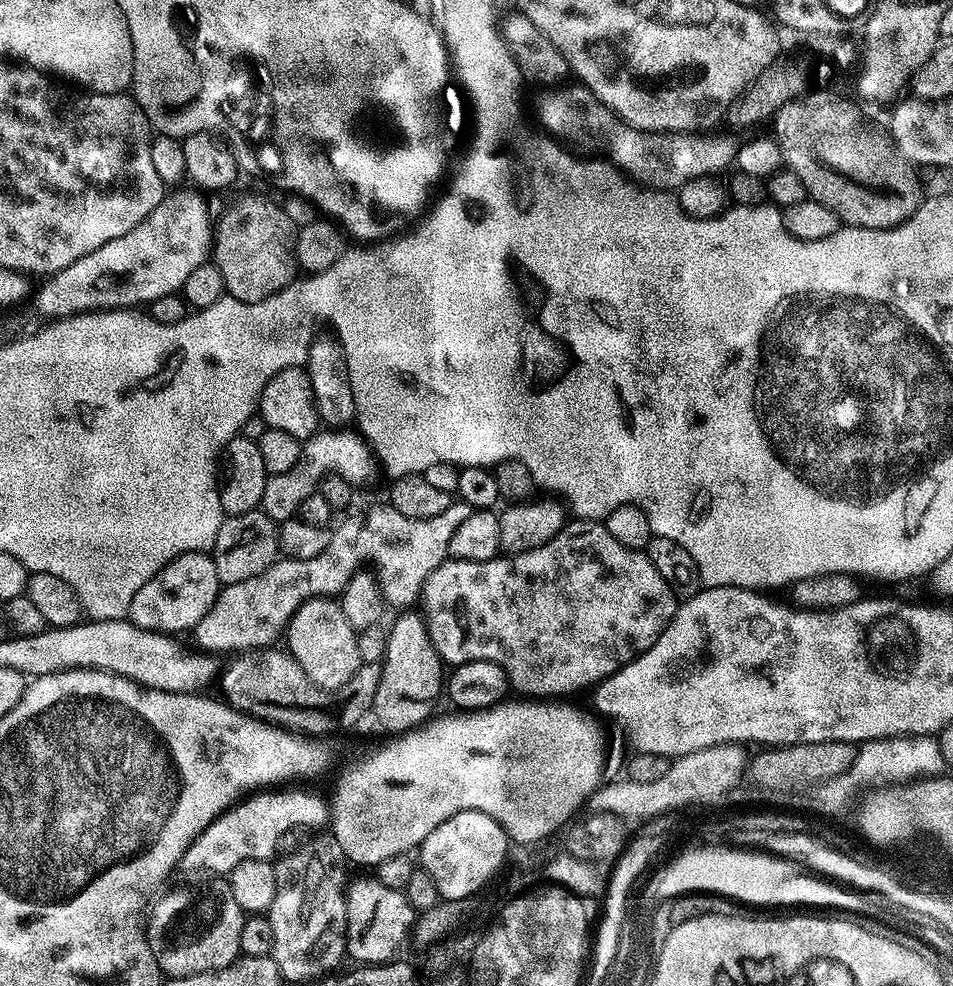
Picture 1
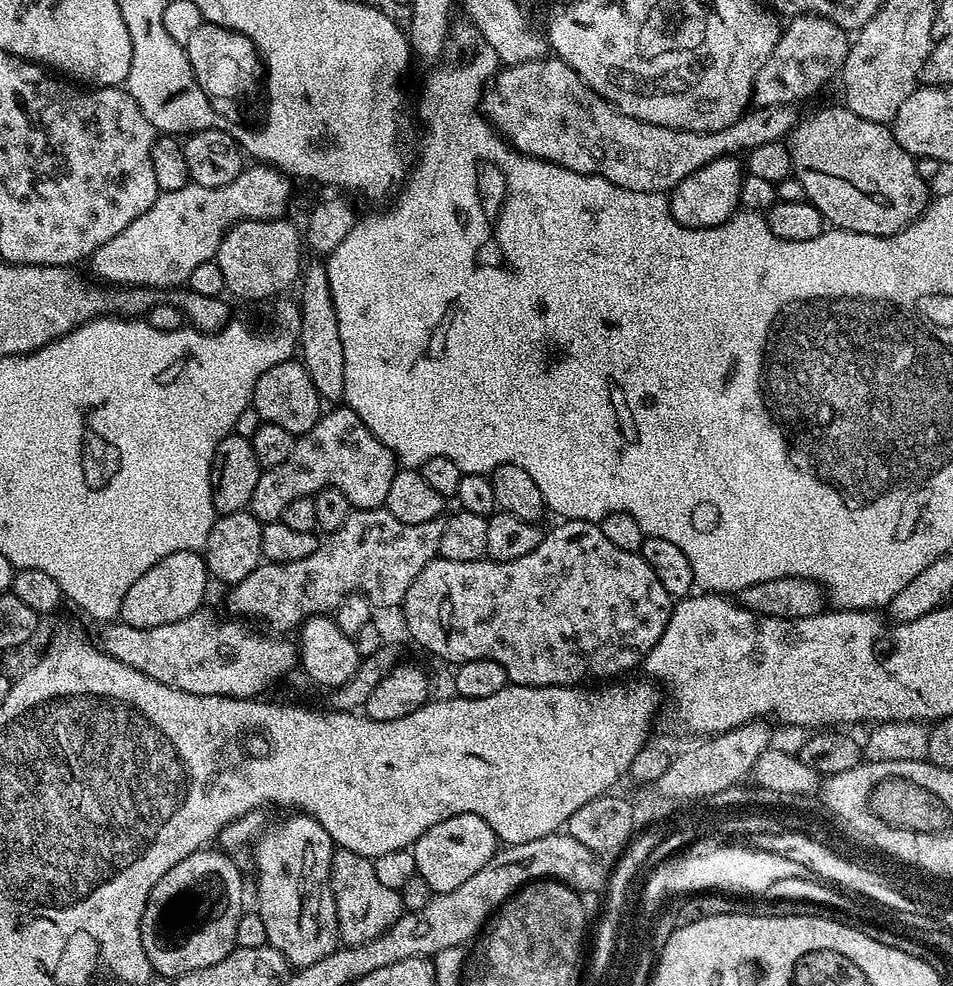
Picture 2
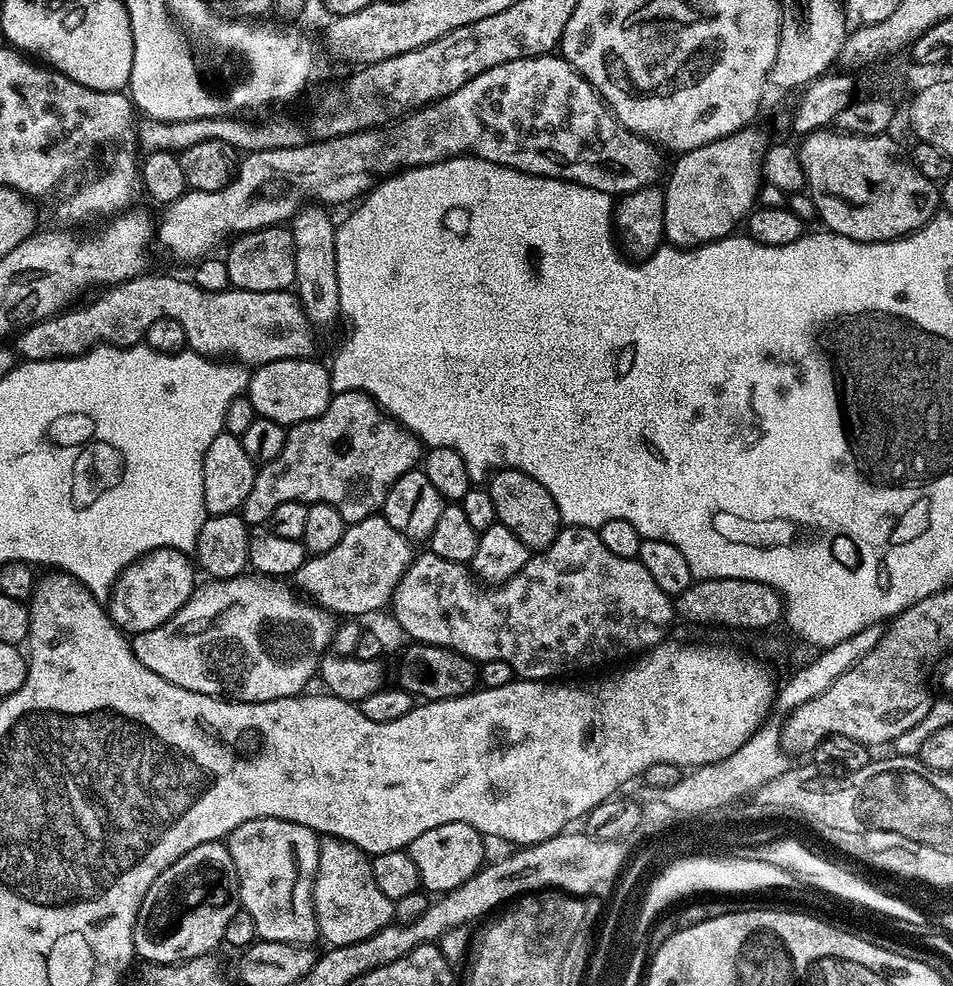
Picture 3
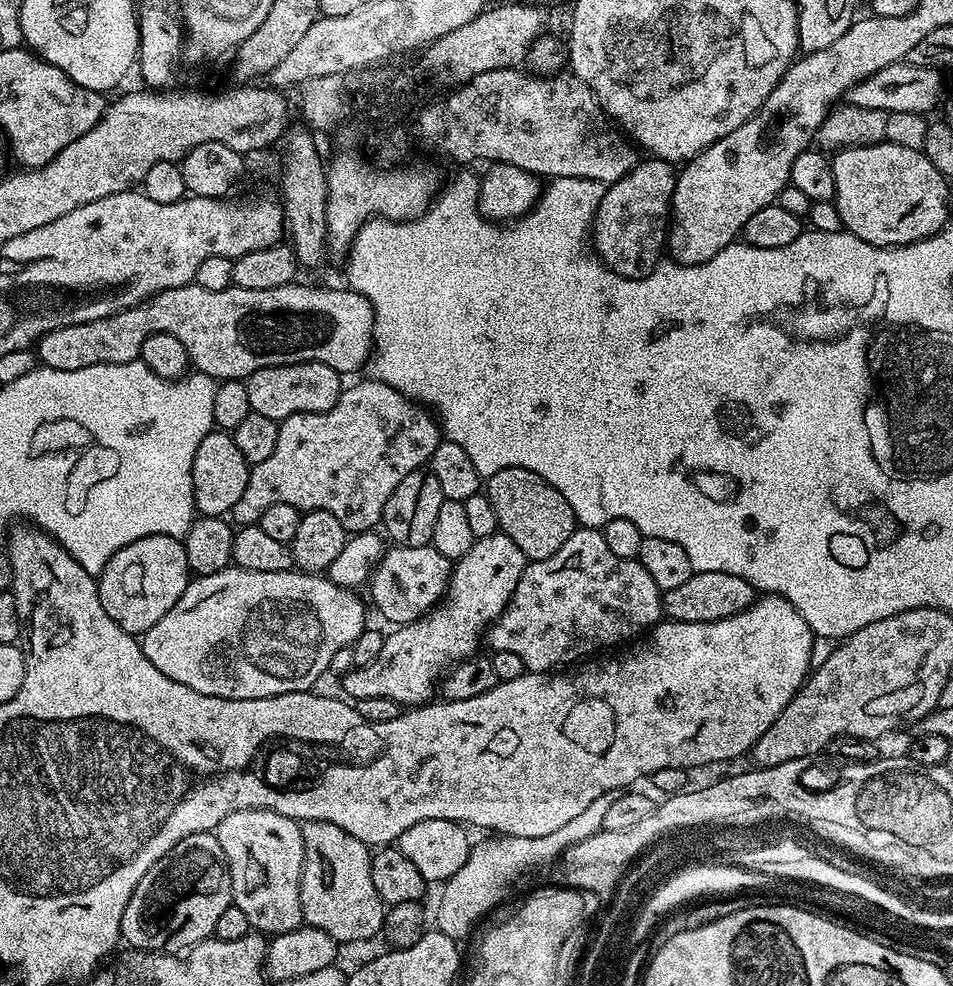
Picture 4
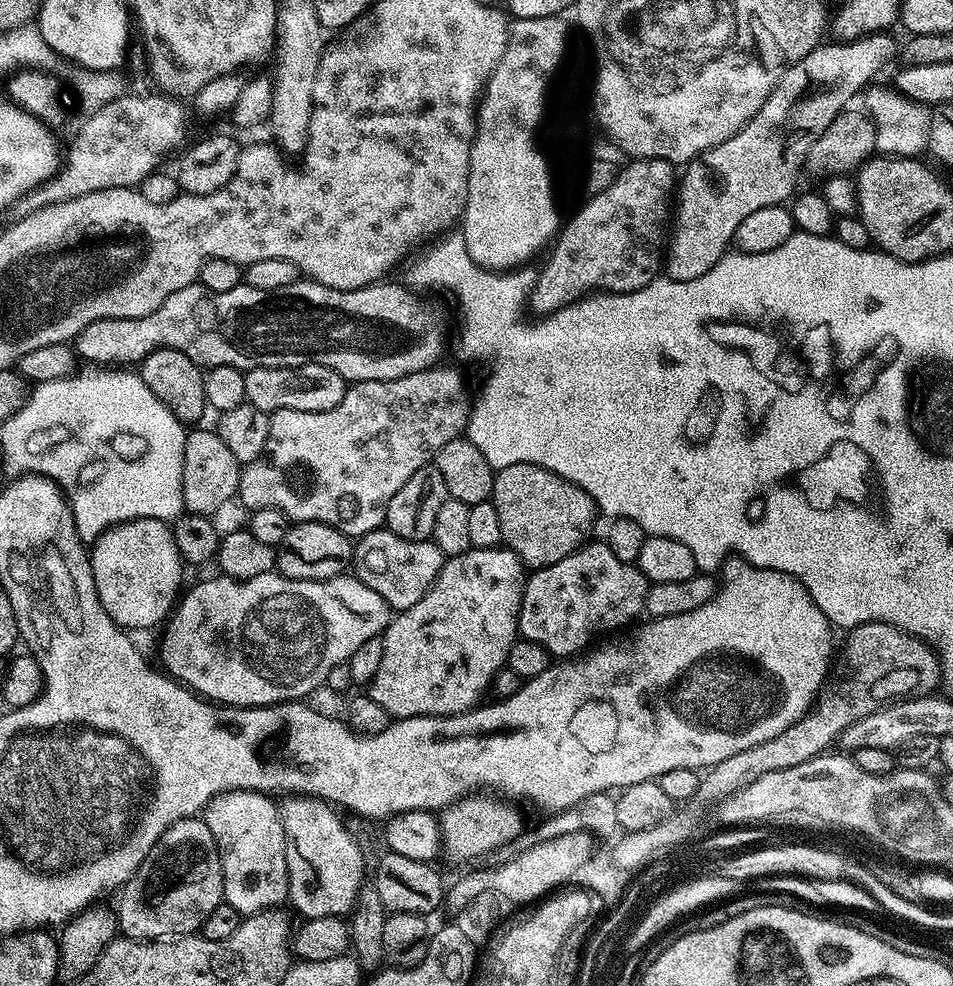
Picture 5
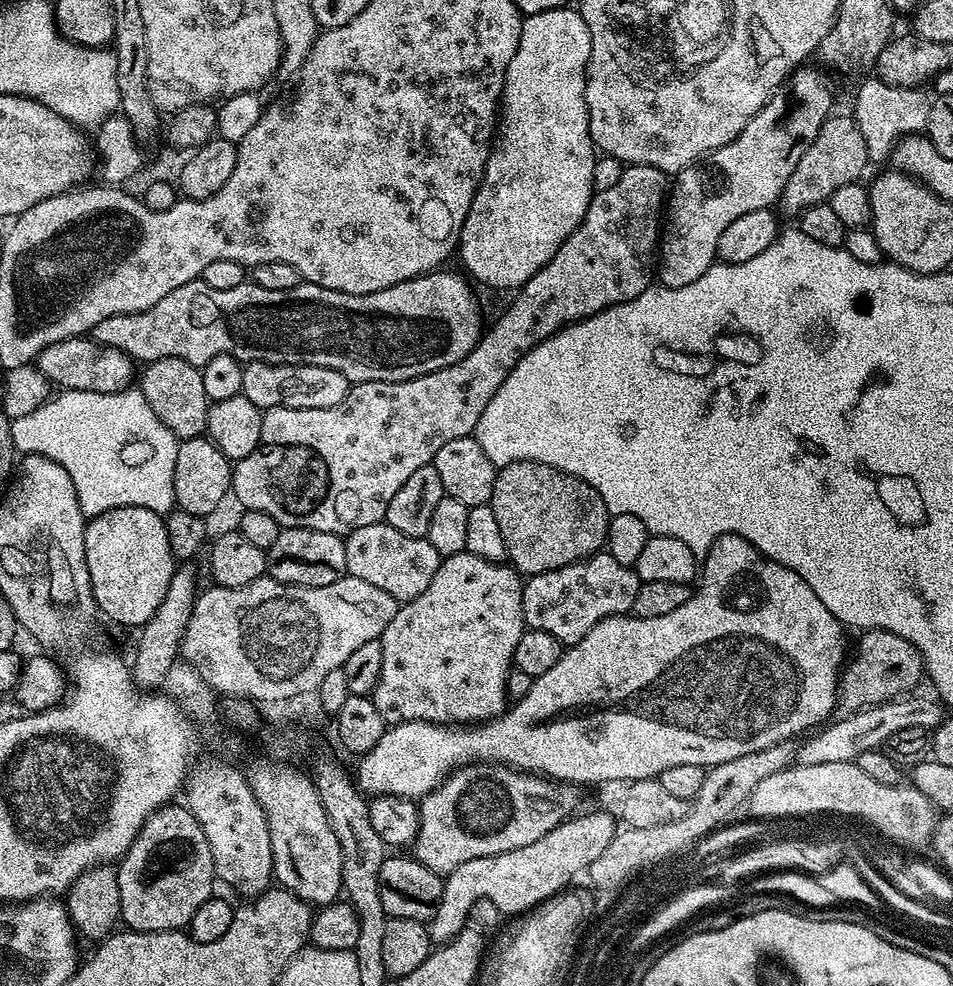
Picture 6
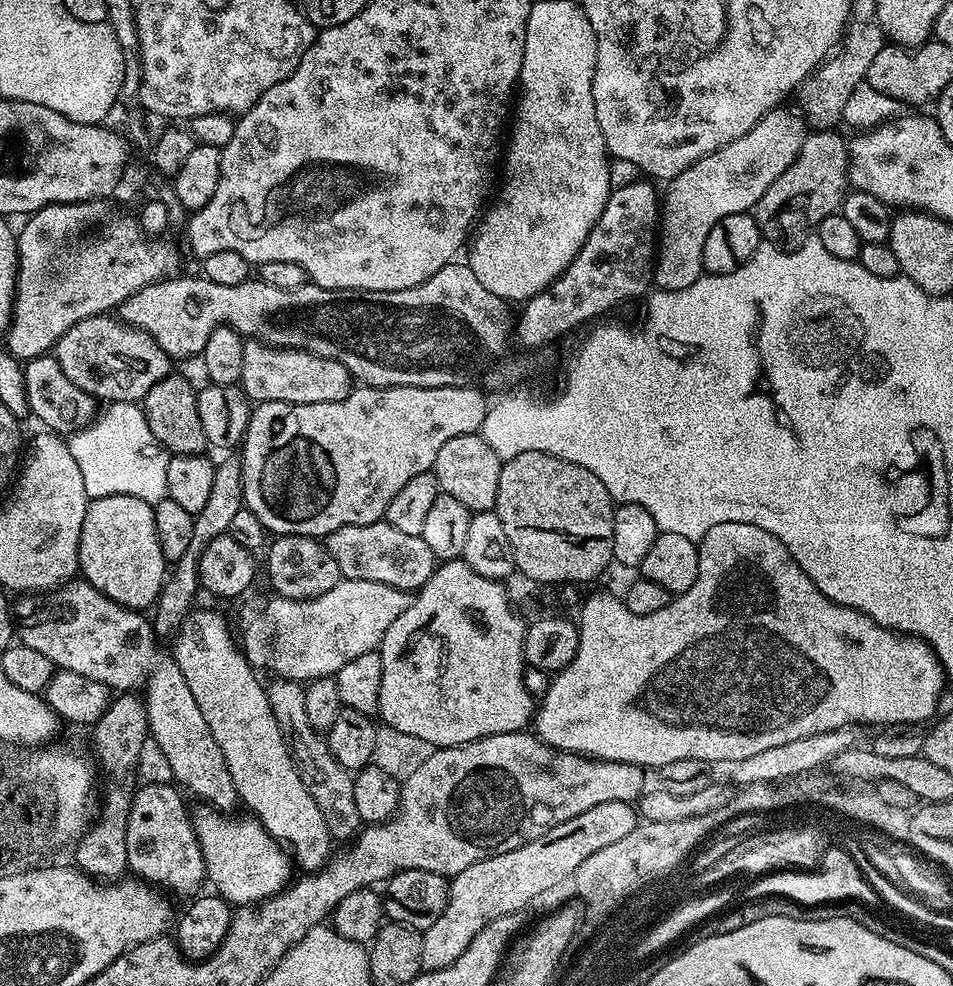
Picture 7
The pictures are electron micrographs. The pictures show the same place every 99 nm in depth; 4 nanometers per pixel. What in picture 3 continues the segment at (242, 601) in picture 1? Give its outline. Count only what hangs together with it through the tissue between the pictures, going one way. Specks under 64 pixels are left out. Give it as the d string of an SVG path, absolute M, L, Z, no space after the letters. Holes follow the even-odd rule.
M382 514L360 519L358 523L347 525L345 532L334 548L324 551L320 555L307 557L302 567L296 571L294 582L302 588L320 607L327 609L333 615L344 618L359 618L365 613L379 613L380 607L387 605L392 598L392 591L398 586L402 574L412 565L414 559L413 541L406 538L406 534L398 534L390 522Z

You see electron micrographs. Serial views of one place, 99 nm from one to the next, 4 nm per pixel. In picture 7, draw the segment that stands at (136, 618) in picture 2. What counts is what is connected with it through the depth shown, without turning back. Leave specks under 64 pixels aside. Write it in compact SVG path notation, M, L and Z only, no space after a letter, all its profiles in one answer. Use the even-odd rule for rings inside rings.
M130 494L89 499L80 531L79 575L90 586L106 594L106 598L122 606L137 610L151 609L166 579L166 561L158 542L158 530L154 526L153 505Z

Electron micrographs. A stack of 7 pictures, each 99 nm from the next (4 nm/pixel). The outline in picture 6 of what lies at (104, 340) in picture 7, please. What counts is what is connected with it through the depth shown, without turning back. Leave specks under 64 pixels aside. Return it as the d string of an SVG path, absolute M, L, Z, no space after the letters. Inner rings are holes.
M83 336L63 339L42 350L36 359L36 367L51 385L62 390L86 390L87 392L123 392L134 378L131 357L113 348L104 348L95 340Z

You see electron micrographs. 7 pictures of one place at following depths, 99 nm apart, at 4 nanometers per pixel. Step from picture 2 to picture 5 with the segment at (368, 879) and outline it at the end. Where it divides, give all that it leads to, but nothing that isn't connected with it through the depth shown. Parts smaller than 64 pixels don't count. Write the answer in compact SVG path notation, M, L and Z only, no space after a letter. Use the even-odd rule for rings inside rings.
M310 796L281 799L278 807L284 835L288 837L286 858L290 904L301 912L301 917L310 920L327 916L347 917L355 909L366 881L360 844L340 821L341 813L326 801Z

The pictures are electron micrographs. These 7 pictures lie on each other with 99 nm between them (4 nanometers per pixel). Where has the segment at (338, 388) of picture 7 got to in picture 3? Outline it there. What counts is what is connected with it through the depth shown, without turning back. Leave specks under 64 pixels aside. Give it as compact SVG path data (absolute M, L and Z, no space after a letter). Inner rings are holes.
M316 358L279 360L261 364L249 375L246 393L257 417L270 418L285 426L318 418L332 401L333 395L332 380Z

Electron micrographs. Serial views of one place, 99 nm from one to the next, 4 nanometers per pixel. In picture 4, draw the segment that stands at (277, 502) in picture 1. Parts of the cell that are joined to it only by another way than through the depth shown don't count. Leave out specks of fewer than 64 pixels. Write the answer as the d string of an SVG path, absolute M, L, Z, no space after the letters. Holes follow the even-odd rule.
M364 378L361 384L352 384L349 388L347 385L341 391L338 402L330 410L303 412L302 414L287 416L285 420L279 421L279 426L278 443L274 446L274 454L270 454L270 458L266 458L266 462L251 465L246 490L242 494L242 498L238 498L238 502L232 507L230 516L237 525L257 523L262 518L262 513L266 511L266 506L270 506L274 502L286 502L286 506L294 506L300 509L301 513L326 510L330 514L334 514L334 518L338 518L338 522L342 522L345 532L349 534L375 529L383 521L386 498L390 498L390 494L394 494L398 482L402 482L402 478L406 478L406 474L410 474L416 468L425 467L431 461L434 450L442 443L442 429L437 417L425 405L417 404L409 396L403 396L398 390L394 390L394 386L386 386L371 378Z

